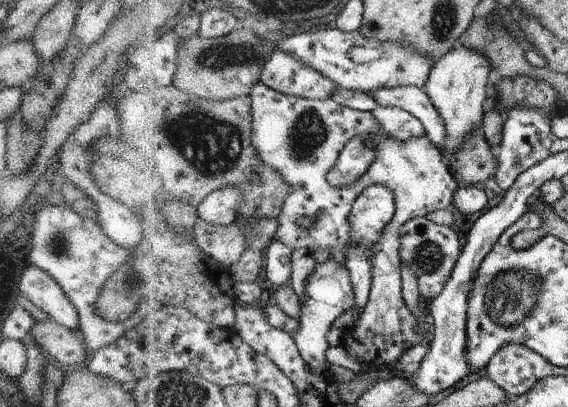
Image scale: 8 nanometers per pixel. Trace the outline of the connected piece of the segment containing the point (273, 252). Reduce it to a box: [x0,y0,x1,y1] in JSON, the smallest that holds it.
[267,240,294,286]

